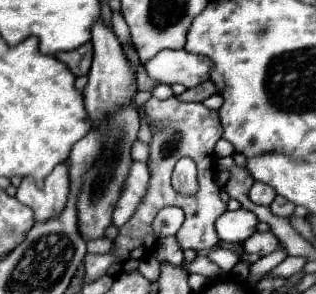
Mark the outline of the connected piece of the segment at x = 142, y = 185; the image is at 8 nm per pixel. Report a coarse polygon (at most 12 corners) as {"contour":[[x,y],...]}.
{"contour":[[133,161],[113,211],[115,227],[135,215],[149,189],[147,165]]}

